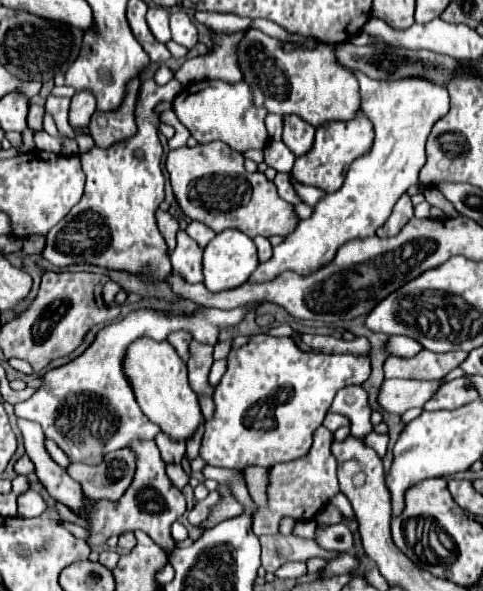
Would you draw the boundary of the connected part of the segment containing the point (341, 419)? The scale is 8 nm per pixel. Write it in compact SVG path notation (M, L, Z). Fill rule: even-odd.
M327 414L325 420L323 420L323 426L329 428L331 432L335 432L335 430L341 428L341 426L349 426L349 424L351 424L349 418L343 416L343 414Z

